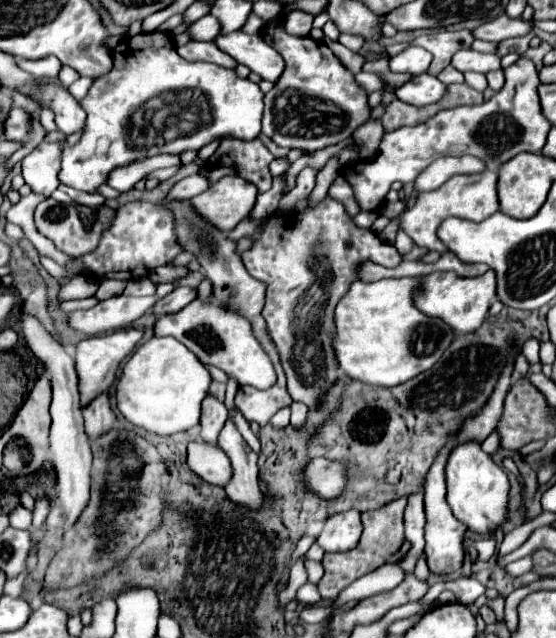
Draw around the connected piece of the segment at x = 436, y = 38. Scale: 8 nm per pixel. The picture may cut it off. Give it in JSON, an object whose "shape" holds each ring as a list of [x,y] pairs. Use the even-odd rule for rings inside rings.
{"shape":[[[447,28],[428,29],[424,33],[414,39],[410,45],[418,45],[424,47],[426,51],[430,51],[434,55],[432,65],[428,69],[430,75],[438,75],[444,67],[450,65],[450,59],[456,51],[466,49],[472,45],[474,37],[472,37],[472,30],[463,29],[459,31],[449,31]]]}

